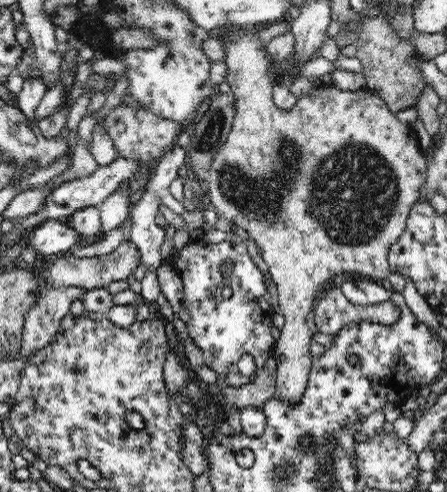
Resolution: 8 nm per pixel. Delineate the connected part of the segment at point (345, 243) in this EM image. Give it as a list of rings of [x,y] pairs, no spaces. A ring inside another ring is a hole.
[[[289,18],[281,19],[274,22],[268,27],[258,28],[255,25],[232,25],[226,23],[218,28],[208,30],[211,36],[216,37],[220,41],[220,46],[224,51],[224,57],[221,62],[226,66],[226,74],[224,82],[230,86],[230,93],[233,94],[233,120],[231,129],[227,132],[226,142],[220,146],[212,164],[206,184],[208,185],[208,197],[210,198],[211,207],[218,213],[219,217],[228,221],[235,230],[244,233],[246,236],[254,240],[258,253],[262,257],[262,262],[268,267],[271,280],[274,282],[278,292],[278,304],[280,312],[284,317],[284,327],[278,339],[273,356],[277,362],[277,382],[274,395],[288,401],[288,403],[298,402],[302,396],[303,390],[306,388],[309,372],[311,371],[310,343],[312,331],[308,327],[308,315],[313,313],[313,307],[318,300],[318,292],[322,288],[331,286],[328,282],[339,282],[343,274],[358,274],[365,276],[367,280],[374,282],[386,283],[388,276],[391,274],[390,265],[388,264],[388,256],[390,248],[394,242],[402,236],[406,226],[406,218],[414,206],[414,202],[418,200],[422,185],[428,177],[427,160],[423,149],[418,145],[418,138],[411,124],[402,123],[389,109],[389,106],[383,99],[366,88],[358,90],[340,90],[334,86],[323,86],[321,89],[313,89],[308,91],[304,96],[297,98],[296,102],[288,110],[282,110],[273,99],[273,81],[275,79],[274,61],[269,58],[266,46],[271,38],[282,34],[284,31],[291,29]]]

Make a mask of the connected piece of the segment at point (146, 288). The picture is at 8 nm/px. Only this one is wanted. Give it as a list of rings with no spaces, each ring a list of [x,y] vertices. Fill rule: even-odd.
[[[178,145],[172,146],[168,149],[164,156],[161,157],[157,168],[154,170],[155,174],[149,179],[149,182],[144,188],[144,192],[138,195],[134,206],[131,208],[129,218],[132,221],[131,233],[133,244],[140,253],[140,263],[148,267],[145,277],[141,280],[141,292],[140,296],[143,298],[144,303],[154,302],[156,298],[160,296],[160,287],[158,287],[158,281],[156,280],[155,270],[156,267],[162,262],[162,256],[160,256],[160,250],[164,246],[165,240],[167,240],[166,229],[158,226],[155,222],[155,215],[159,212],[159,206],[162,203],[162,196],[169,194],[169,187],[172,181],[176,178],[176,171],[178,168],[184,166],[184,160],[186,160],[187,152],[185,148]]]

